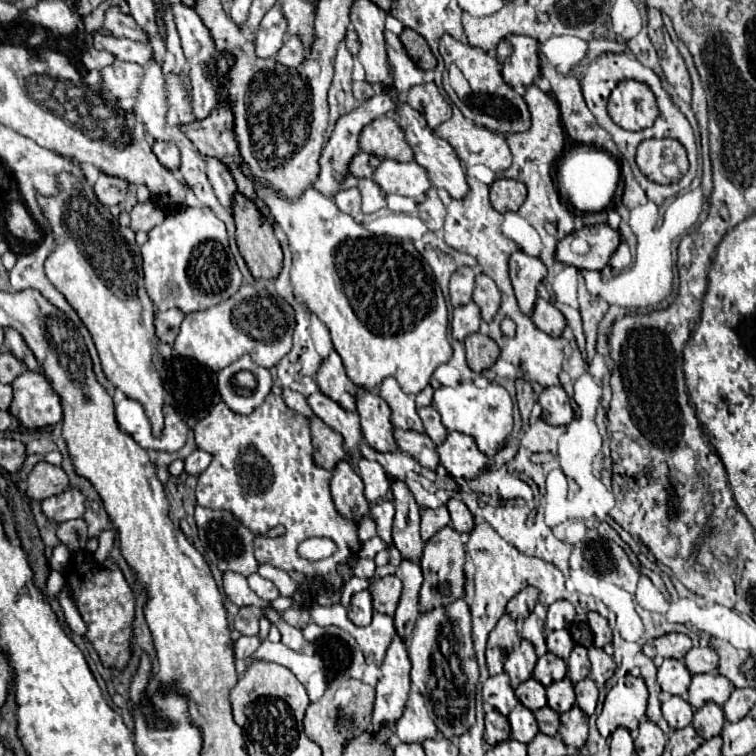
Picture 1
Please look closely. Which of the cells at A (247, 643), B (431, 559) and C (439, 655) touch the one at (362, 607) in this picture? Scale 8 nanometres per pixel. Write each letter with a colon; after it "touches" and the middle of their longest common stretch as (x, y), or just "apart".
A: apart
B: apart
C: apart

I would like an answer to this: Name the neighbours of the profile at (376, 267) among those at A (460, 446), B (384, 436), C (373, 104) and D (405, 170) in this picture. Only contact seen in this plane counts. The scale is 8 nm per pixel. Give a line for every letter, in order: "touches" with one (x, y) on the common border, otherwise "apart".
A: apart
B: touches (368, 388)
C: touches (321, 192)
D: apart

